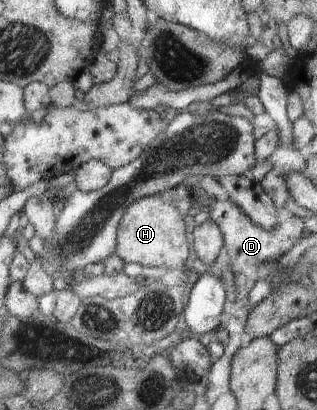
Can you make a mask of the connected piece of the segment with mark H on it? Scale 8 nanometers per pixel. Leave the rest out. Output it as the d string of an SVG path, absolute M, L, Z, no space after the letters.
M161 193L141 197L133 201L125 211L118 228L117 255L125 262L147 267L182 270L189 258L187 224L175 202L165 200Z

